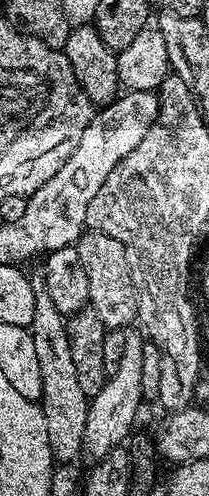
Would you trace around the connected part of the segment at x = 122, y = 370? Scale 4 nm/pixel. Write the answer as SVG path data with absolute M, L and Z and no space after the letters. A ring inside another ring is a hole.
M133 331L127 333L125 352L121 355L121 363L117 363L117 371L108 376L105 387L101 387L101 391L97 391L97 395L90 398L87 406L83 453L91 456L91 459L105 456L112 449L122 446L132 436L131 428L135 425L135 412L138 411L139 404L143 401L143 392L145 392L141 379L145 341L138 332L136 333Z

